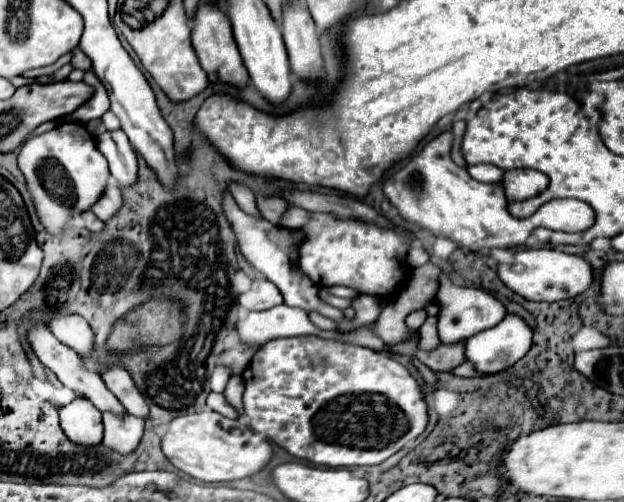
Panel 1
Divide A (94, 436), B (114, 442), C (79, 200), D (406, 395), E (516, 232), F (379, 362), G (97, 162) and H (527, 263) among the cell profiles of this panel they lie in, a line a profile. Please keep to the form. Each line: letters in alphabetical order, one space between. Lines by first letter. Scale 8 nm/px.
A
B
C G
D F
E
H

